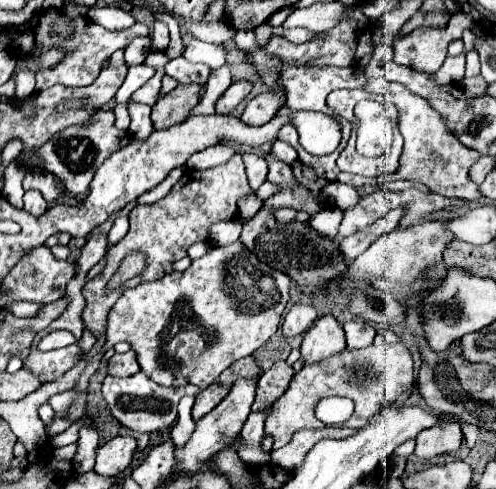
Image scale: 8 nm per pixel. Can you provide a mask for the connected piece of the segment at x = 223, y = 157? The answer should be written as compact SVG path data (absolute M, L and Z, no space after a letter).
M223 144L217 148L205 148L201 152L195 152L189 160L187 160L187 168L209 168L209 166L215 166L215 164L223 164L227 162L227 158L233 154L233 146L229 148L223 148Z

